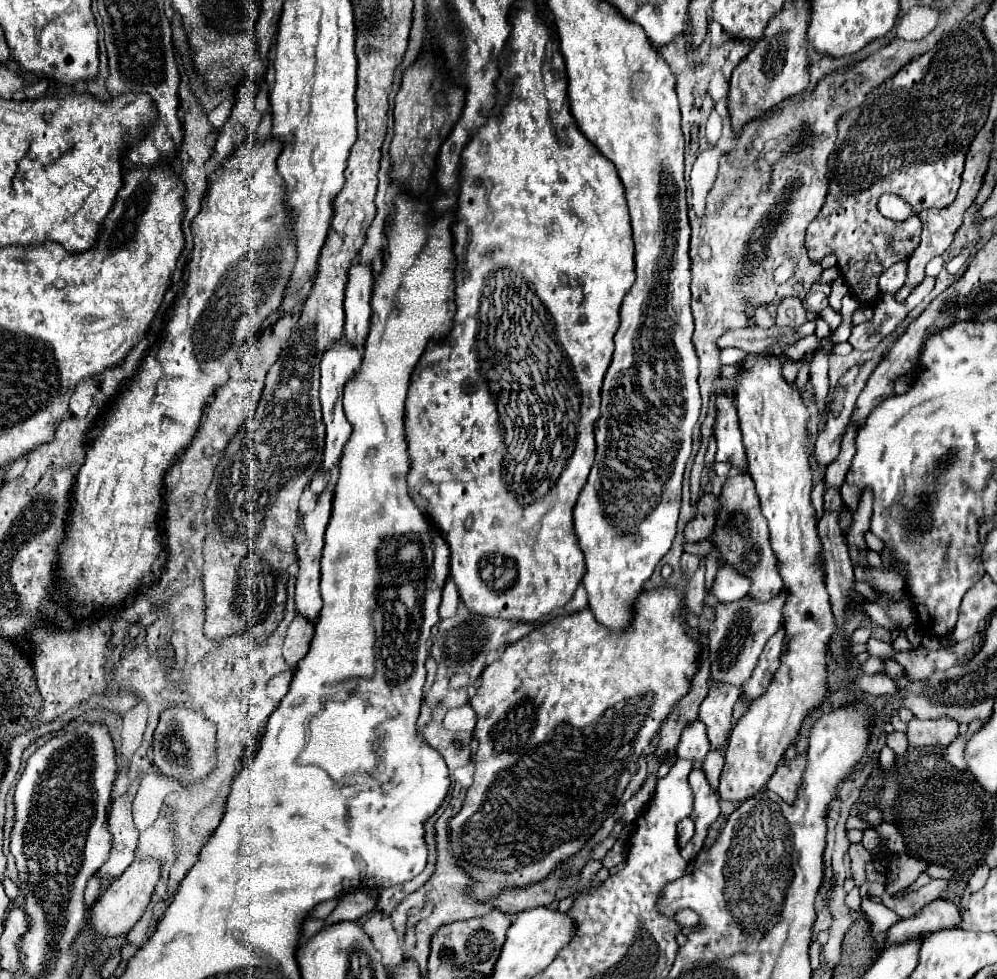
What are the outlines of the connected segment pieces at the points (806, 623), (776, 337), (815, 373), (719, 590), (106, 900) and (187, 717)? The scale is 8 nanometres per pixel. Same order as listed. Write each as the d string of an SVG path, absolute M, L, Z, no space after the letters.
M749 355L745 361L745 371L737 377L737 393L735 393L735 405L739 413L739 423L743 431L743 443L747 449L749 459L749 475L755 481L757 495L761 501L761 513L765 515L769 523L771 533L771 547L777 557L777 567L783 579L783 589L789 593L783 607L783 629L785 629L785 649L781 653L781 663L767 687L767 691L757 697L745 715L737 721L731 733L731 741L725 753L725 765L721 773L721 785L719 785L719 797L731 799L731 801L745 801L759 793L765 783L769 781L771 773L775 771L777 763L783 759L785 751L793 745L793 739L797 737L803 721L807 715L811 715L821 703L827 699L829 687L827 687L827 647L829 639L835 631L835 617L831 611L829 593L825 589L825 567L821 561L823 545L817 533L817 517L811 503L811 491L813 491L813 475L811 475L811 441L807 433L807 421L809 411L801 401L801 395L797 389L793 389L783 377L781 377L781 361L773 355L757 357Z
M807 321L801 327L747 327L747 329L731 329L719 339L719 347L739 347L747 353L761 353L769 347L781 345L781 343L797 343L799 339L815 333L815 321Z
M829 339L823 341L823 349L817 351L817 355L813 357L813 363L809 367L809 383L815 389L815 399L817 399L817 407L825 413L825 403L827 403L827 389L829 389L829 379L827 379L827 361L831 355L831 347L833 343Z
M721 565L711 593L719 601L739 601L743 593L747 593L747 581L743 581L739 573L731 573L731 569L725 569L725 565Z
M133 861L133 865L123 873L123 877L113 881L107 887L107 891L93 905L93 909L91 909L91 929L101 937L119 937L123 933L129 933L129 929L145 913L157 879L159 879L157 861Z
M173 705L161 713L153 735L153 761L159 771L177 779L187 777L187 783L203 781L215 769L215 751L215 725L199 711L185 705Z

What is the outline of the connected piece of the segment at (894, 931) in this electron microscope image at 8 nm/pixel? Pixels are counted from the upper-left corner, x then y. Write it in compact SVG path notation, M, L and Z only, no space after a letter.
M935 899L929 905L925 905L919 913L915 913L909 919L901 919L887 931L887 943L893 945L899 941L907 941L909 937L941 931L941 929L953 929L959 923L959 909L945 899Z

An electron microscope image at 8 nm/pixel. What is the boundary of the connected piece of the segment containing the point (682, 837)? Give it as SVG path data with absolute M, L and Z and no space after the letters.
M681 819L677 823L677 837L679 837L679 847L685 847L687 841L693 835L693 821L691 819Z

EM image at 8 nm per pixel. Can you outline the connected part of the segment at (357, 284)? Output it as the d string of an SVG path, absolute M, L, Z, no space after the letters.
M355 259L355 265L347 271L345 285L345 337L357 349L363 349L369 317L371 317L371 291L373 291L373 275L371 265Z

